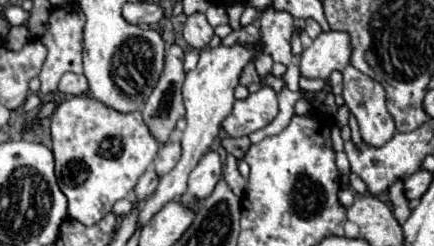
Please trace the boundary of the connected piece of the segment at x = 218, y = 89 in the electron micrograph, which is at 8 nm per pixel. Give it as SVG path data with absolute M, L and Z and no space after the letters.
M235 44L235 46L217 46L217 48L205 48L201 50L201 58L195 70L191 70L185 78L183 84L183 100L185 100L185 118L187 118L187 128L183 132L181 138L181 146L183 146L183 154L181 160L177 162L177 166L167 172L165 176L161 176L159 180L159 188L141 204L141 212L139 212L139 228L147 226L151 222L151 218L171 200L177 200L185 190L187 190L187 178L189 172L197 166L197 162L201 160L201 156L211 148L211 144L219 138L221 132L221 124L223 120L231 114L231 108L235 104L233 98L233 90L239 86L239 76L243 72L243 68L255 60L255 68L259 72L261 78L265 78L271 72L273 66L273 58L269 54L263 52L263 48L257 46L247 46L247 44Z

